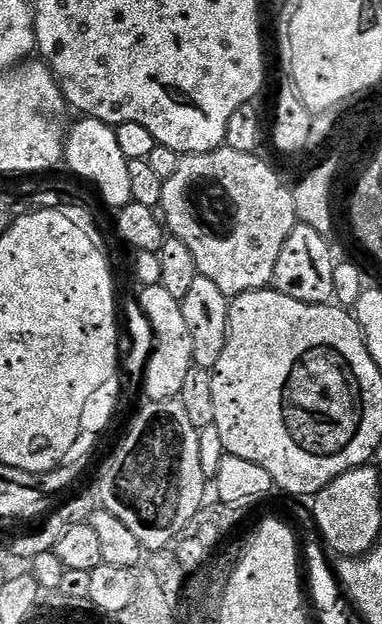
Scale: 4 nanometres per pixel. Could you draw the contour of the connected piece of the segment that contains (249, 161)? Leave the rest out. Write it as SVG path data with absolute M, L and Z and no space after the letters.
M226 146L220 147L217 151L208 151L198 155L183 155L177 160L175 173L171 173L171 177L163 182L159 211L163 216L164 226L171 232L172 238L183 241L183 245L187 245L187 249L191 249L191 257L195 257L195 265L200 278L215 281L215 285L219 285L219 289L226 297L236 297L248 291L264 291L272 284L273 274L275 273L275 261L279 261L279 249L283 249L283 241L287 241L287 237L299 223L291 187L288 187L277 176L276 169L267 160L260 159L259 156L260 154L257 153L239 153L235 149Z

